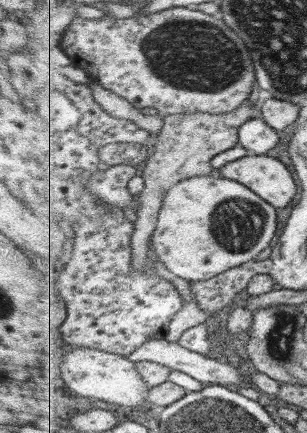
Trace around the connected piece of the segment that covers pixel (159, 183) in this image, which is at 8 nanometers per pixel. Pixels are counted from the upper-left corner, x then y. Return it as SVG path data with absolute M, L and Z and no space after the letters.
M247 100L242 107L226 114L193 113L163 117L164 124L157 133L155 152L148 158L142 172L146 189L137 196L135 207L137 218L133 235L133 263L136 270L152 269L153 247L150 243L158 227L158 218L168 191L188 178L209 176L213 172L213 158L238 146L239 128L249 120L262 116L263 113Z

